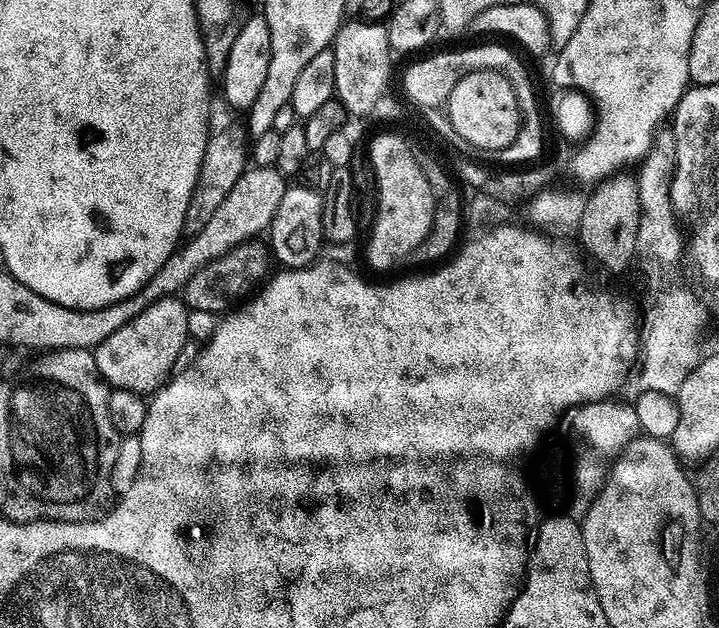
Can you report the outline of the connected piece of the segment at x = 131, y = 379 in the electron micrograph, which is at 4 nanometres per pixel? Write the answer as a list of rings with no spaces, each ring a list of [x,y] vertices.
[[[164,296],[146,306],[138,318],[130,318],[126,326],[114,330],[114,334],[94,350],[96,365],[105,384],[141,394],[152,394],[163,388],[173,375],[182,348],[190,339],[189,311],[183,299]]]

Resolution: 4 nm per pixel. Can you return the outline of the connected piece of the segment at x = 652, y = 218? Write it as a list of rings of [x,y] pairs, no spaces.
[[[661,127],[656,133],[652,148],[639,165],[640,174],[635,177],[638,186],[638,202],[640,203],[640,221],[638,222],[638,245],[660,268],[672,268],[676,259],[682,256],[686,248],[686,240],[682,235],[681,225],[676,219],[670,198],[672,175],[676,165],[676,147],[671,127]]]

